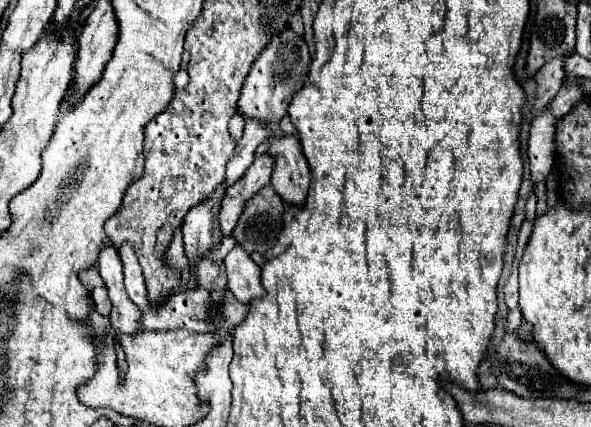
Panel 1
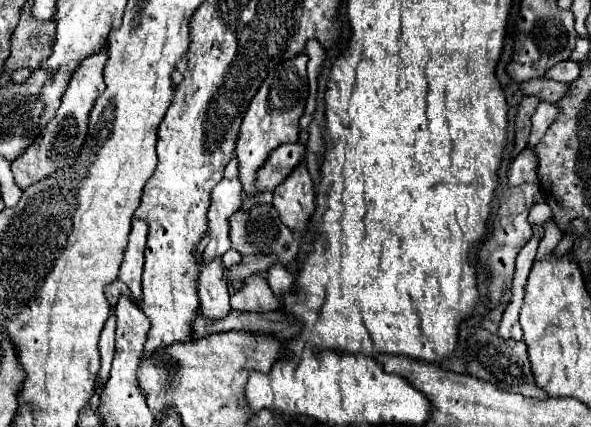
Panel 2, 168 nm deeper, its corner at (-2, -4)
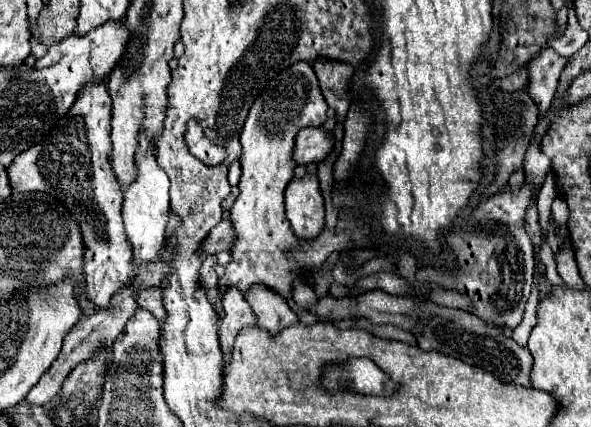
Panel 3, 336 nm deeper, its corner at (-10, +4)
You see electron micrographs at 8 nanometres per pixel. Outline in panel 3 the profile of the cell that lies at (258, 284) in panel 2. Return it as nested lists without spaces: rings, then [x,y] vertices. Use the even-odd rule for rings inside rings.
[[[252,286],[252,290],[246,292],[246,300],[258,318],[258,326],[270,334],[298,322],[298,316],[290,310],[284,298],[278,298],[278,294],[268,288],[264,290],[264,286]]]

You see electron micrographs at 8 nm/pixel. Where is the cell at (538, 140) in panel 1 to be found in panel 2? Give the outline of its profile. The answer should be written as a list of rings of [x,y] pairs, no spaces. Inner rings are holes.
[[[522,150],[516,160],[510,166],[508,172],[510,184],[524,184],[524,182],[534,182],[536,180],[536,150]]]

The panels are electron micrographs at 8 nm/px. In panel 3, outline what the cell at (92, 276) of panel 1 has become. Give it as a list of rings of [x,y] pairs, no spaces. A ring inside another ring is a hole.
[[[144,288],[136,294],[138,306],[152,312],[154,318],[160,322],[164,318],[164,302],[160,302],[160,288]]]

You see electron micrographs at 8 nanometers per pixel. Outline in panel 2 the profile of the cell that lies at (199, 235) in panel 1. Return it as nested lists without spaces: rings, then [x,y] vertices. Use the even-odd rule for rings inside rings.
[[[220,258],[200,264],[198,298],[200,298],[200,312],[208,318],[224,318],[230,312],[224,264]]]

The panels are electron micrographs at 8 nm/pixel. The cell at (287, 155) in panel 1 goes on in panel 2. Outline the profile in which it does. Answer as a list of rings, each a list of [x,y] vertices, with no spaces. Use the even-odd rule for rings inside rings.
[[[298,164],[288,178],[274,188],[274,208],[284,224],[296,232],[304,232],[314,212],[314,184],[306,164]]]

